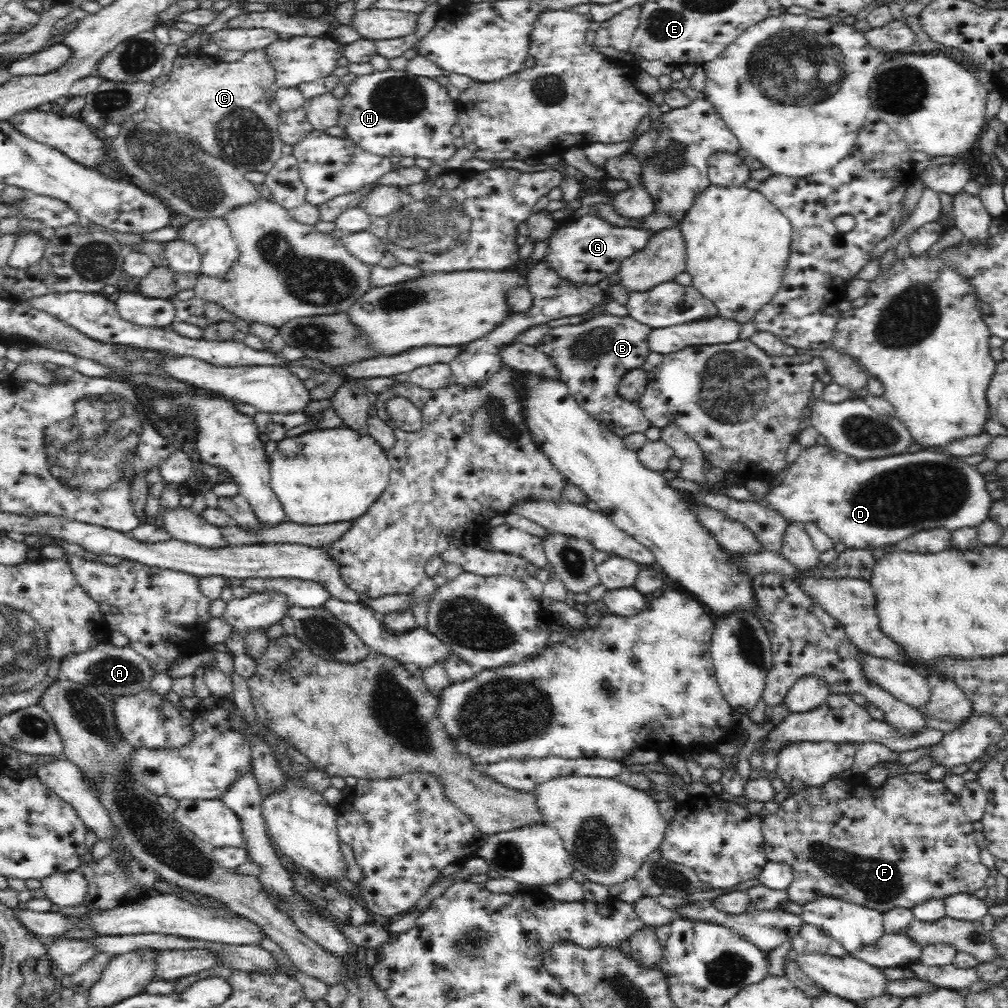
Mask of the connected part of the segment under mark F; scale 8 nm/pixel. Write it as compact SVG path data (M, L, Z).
M902 774L902 776L888 777L888 780L879 788L862 786L854 788L850 785L850 780L830 780L822 784L822 788L808 788L804 791L798 791L785 798L779 810L774 814L765 813L762 816L762 834L764 841L764 850L767 859L770 862L785 862L792 867L794 875L793 881L787 888L789 900L794 904L806 904L816 897L834 896L838 899L844 899L857 905L864 905L866 908L878 909L878 912L884 914L891 908L914 908L923 902L932 899L945 899L956 893L973 894L975 890L985 886L988 878L989 869L981 863L980 847L976 845L974 839L974 828L972 821L966 817L960 806L958 796L951 791L941 781L932 780L928 774Z

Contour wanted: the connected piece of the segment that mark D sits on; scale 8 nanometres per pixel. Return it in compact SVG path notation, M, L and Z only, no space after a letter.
M815 444L802 448L798 458L789 466L779 485L770 487L763 498L766 507L779 512L789 523L814 522L833 542L841 542L848 549L884 548L916 532L933 528L950 531L980 526L989 518L993 501L986 490L983 474L975 466L960 461L948 453L921 447L918 452L885 456L879 459L858 460L830 448Z

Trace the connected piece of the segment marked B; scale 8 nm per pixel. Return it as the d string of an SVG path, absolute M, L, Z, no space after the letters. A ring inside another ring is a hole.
M600 314L579 324L552 328L534 347L552 357L572 398L594 420L624 439L634 433L645 433L651 422L645 417L637 401L624 400L618 394L622 377L632 369L641 368L651 353L647 338L651 328L630 316Z

